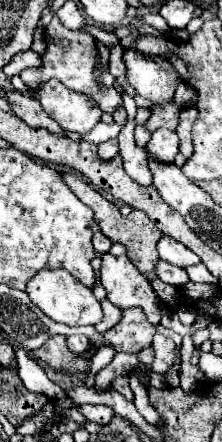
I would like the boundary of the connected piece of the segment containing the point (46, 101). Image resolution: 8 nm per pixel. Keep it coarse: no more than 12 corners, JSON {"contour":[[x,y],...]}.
{"contour":[[58,80],[38,90],[40,104],[64,130],[86,134],[102,118],[90,96]]}

